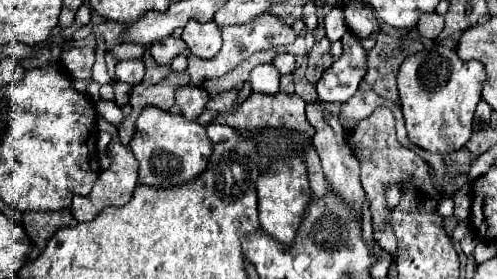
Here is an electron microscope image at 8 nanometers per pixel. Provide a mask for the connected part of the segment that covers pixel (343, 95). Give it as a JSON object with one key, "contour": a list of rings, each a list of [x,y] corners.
{"contour":[[[347,30],[341,42],[343,56],[317,82],[319,100],[323,102],[347,102],[357,92],[359,82],[365,76],[365,50],[361,48],[359,38],[351,30]]]}

